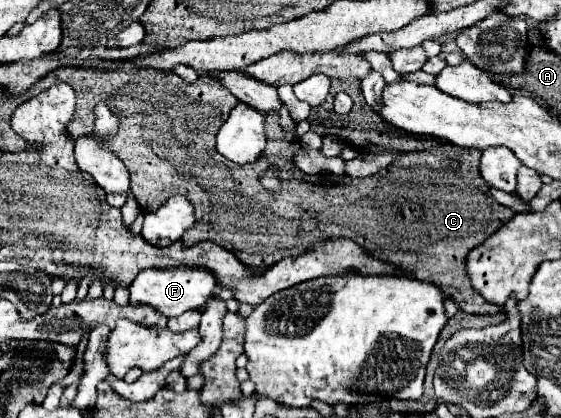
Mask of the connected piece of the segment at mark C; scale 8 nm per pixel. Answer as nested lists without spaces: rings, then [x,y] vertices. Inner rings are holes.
[[[125,65],[119,71],[57,69],[53,71],[53,75],[41,79],[27,93],[41,93],[57,83],[67,83],[77,93],[77,111],[73,113],[73,119],[67,123],[67,133],[71,135],[73,141],[93,133],[93,121],[95,121],[93,107],[97,103],[107,101],[109,109],[115,109],[119,117],[119,131],[109,139],[107,145],[127,165],[131,173],[131,193],[139,201],[141,211],[159,209],[167,201],[167,197],[177,193],[185,195],[193,203],[197,221],[195,227],[183,237],[183,243],[187,247],[193,247],[195,243],[201,241],[219,243],[227,251],[231,251],[245,267],[251,267],[253,271],[259,269],[261,273],[263,269],[269,269],[271,265],[275,265],[285,257],[301,255],[319,241],[347,237],[355,241],[359,247],[363,247],[365,253],[373,255],[375,259],[399,265],[403,269],[403,275],[437,285],[441,293],[451,301],[455,301],[457,307],[465,313],[485,315],[485,313],[503,311],[501,307],[487,303],[479,293],[471,291],[471,281],[467,281],[465,275],[467,253],[479,243],[483,243],[489,235],[493,235],[501,225],[505,225],[515,215],[515,211],[511,211],[509,207],[499,205],[491,197],[487,183],[483,183],[477,171],[481,151],[457,149],[459,167],[441,167],[441,169],[433,169],[427,165],[399,167],[395,163],[365,179],[351,179],[347,175],[331,175],[331,173],[321,173],[321,175],[307,175],[303,171],[295,173],[295,165],[291,159],[293,159],[293,151],[299,149],[301,145],[297,141],[285,141],[295,137],[287,135],[279,127],[277,113],[269,113],[265,117],[265,131],[281,133],[277,135],[277,139],[267,141],[267,143],[275,141],[275,147],[267,147],[267,157],[261,157],[251,165],[235,165],[235,163],[227,163],[227,159],[223,159],[217,153],[215,133],[225,123],[229,111],[237,105],[238,100],[219,83],[215,75],[201,75],[193,85],[187,85],[183,79],[179,79],[179,75],[167,73],[167,83],[159,83],[159,87],[153,87],[153,71],[143,69],[139,71],[139,75],[135,75],[131,65]],[[139,87],[153,87],[153,111],[139,111]],[[271,165],[275,165],[281,173],[279,175],[281,187],[277,191],[269,191],[259,183],[259,177]]]

